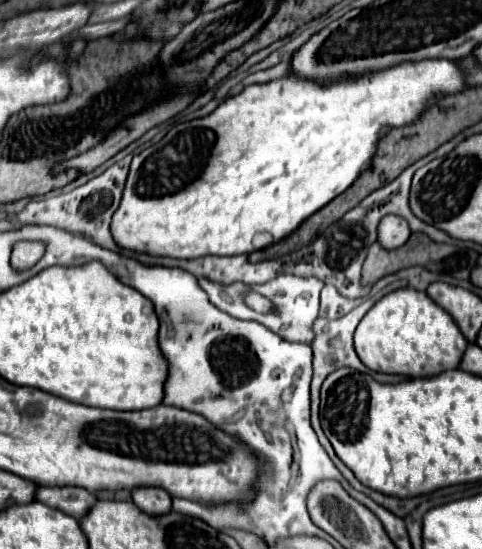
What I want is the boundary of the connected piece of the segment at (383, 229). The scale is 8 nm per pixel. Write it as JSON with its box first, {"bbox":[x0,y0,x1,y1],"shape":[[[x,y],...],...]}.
{"bbox":[378,217,410,249],"shape":[[[384,217],[378,225],[378,243],[382,249],[398,249],[410,237],[408,223],[402,217]]]}

